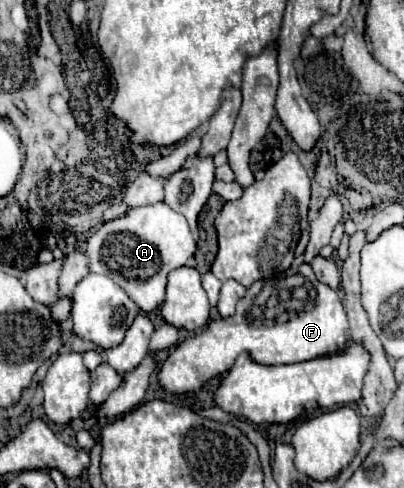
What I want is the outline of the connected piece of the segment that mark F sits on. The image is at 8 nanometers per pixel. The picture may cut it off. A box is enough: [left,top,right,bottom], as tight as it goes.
[158,270,350,394]

